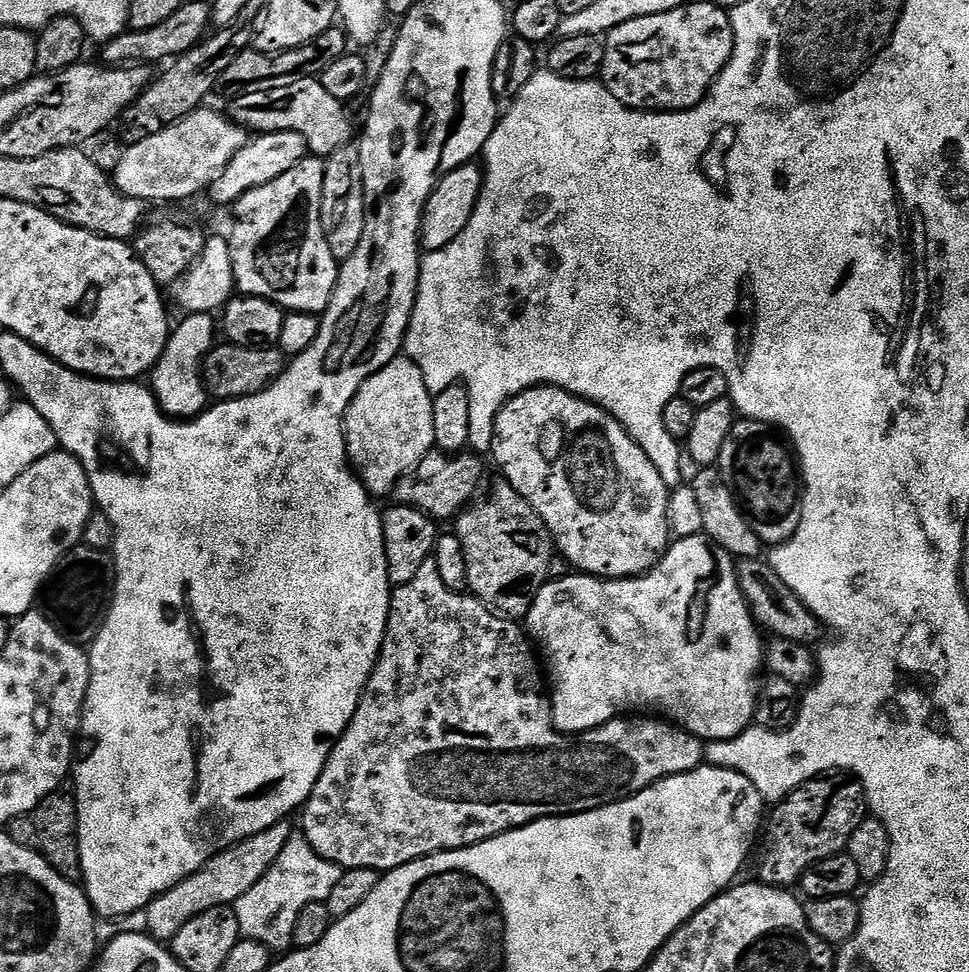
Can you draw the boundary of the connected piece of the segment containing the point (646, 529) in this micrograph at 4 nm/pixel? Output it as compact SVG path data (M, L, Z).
M551 386L527 388L525 392L518 394L513 400L507 400L502 406L502 410L496 415L490 456L491 459L496 459L497 466L504 471L503 479L507 484L518 494L522 494L522 498L526 498L526 502L530 502L530 506L534 506L534 510L542 518L542 522L548 524L559 555L568 559L572 563L573 569L605 580L627 580L630 576L643 576L668 551L670 543L668 526L670 489L667 484L662 482L662 474L658 474L654 462L650 462L650 458L643 452L639 444L628 435L628 431L604 408L600 408L589 400L583 400L581 396L575 396L561 388Z

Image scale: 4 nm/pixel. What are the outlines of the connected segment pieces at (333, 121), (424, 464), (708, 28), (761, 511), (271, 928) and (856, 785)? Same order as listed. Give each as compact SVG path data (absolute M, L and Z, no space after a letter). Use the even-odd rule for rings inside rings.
M297 76L287 82L277 82L273 88L263 88L257 92L247 92L235 97L226 108L227 115L241 128L253 133L297 132L304 136L311 155L327 158L342 146L353 143L352 116L347 112L345 101L334 98L322 86L319 78Z
M439 450L428 452L413 472L396 483L395 503L422 510L437 522L451 521L477 499L476 491L484 480L484 464L480 460L483 459L476 454L452 455Z
M685 2L678 10L670 10L670 14L654 14L646 18L634 18L630 22L622 22L622 26L618 26L606 36L606 58L602 69L602 83L605 88L610 90L610 94L614 94L614 98L618 98L628 108L638 108L641 110L659 110L662 112L683 112L685 108L692 108L699 104L708 94L709 88L716 83L717 76L720 75L722 69L728 65L732 57L732 51L736 45L736 35L732 29L731 15L725 9L719 8L714 2L708 4L692 4Z
M737 419L730 430L730 438L726 438L726 446L722 446L718 467L724 473L724 479L728 487L732 489L737 504L743 508L745 516L752 524L752 529L765 545L785 544L796 533L802 522L804 494L797 460L796 445L788 437L787 432L777 428L775 423L767 424L761 420Z
M293 833L274 865L235 902L241 935L261 941L274 952L287 951L293 945L294 927L302 910L310 904L325 903L344 870L322 858L301 833Z
M825 774L808 780L771 809L768 853L760 864L759 879L776 888L799 885L804 872L820 860L845 851L858 826L866 818L864 783L848 774Z

